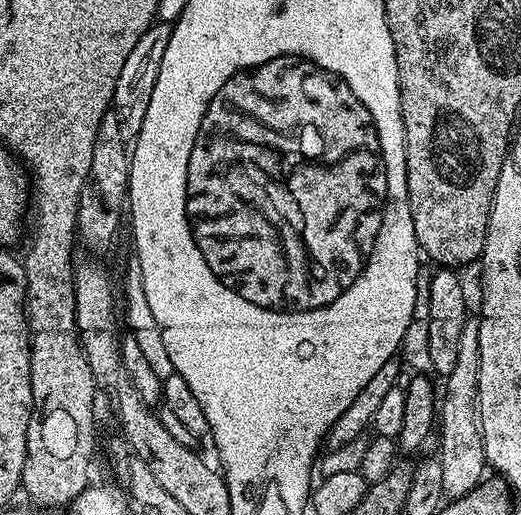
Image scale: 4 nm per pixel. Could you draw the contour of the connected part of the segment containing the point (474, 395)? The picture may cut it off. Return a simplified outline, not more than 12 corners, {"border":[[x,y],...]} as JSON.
{"border":[[469,318],[438,400],[444,496],[486,476],[479,323]]}

